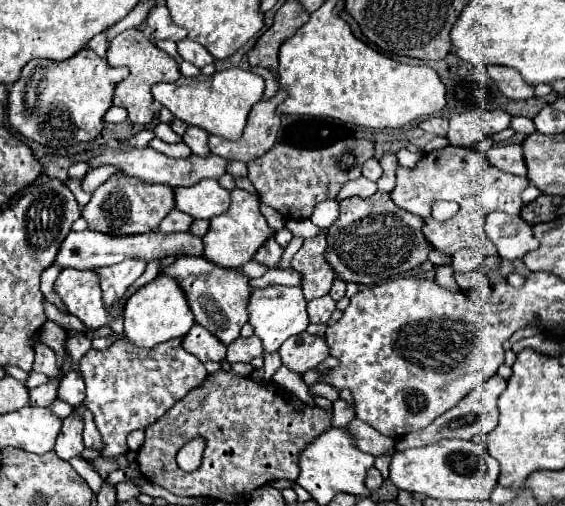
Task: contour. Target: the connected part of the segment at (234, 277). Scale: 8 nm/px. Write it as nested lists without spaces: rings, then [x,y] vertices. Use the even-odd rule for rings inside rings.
[[[180,257],[164,273],[182,285],[198,325],[206,327],[224,345],[230,345],[240,337],[240,329],[248,321],[248,299],[252,293],[246,275],[238,269],[220,269],[204,257]]]

